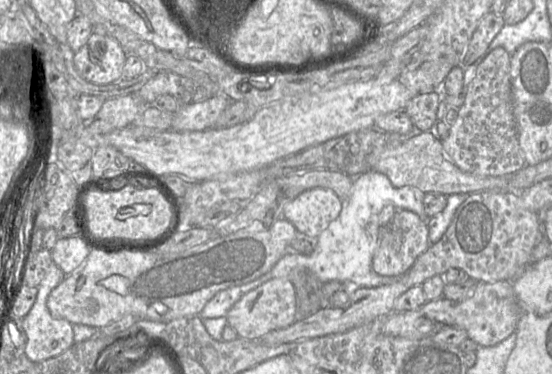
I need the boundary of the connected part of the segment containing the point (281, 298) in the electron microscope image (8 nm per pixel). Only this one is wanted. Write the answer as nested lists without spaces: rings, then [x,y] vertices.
[[[272,278],[244,294],[225,316],[239,338],[260,340],[267,333],[288,327],[297,320],[297,295],[288,278]]]

